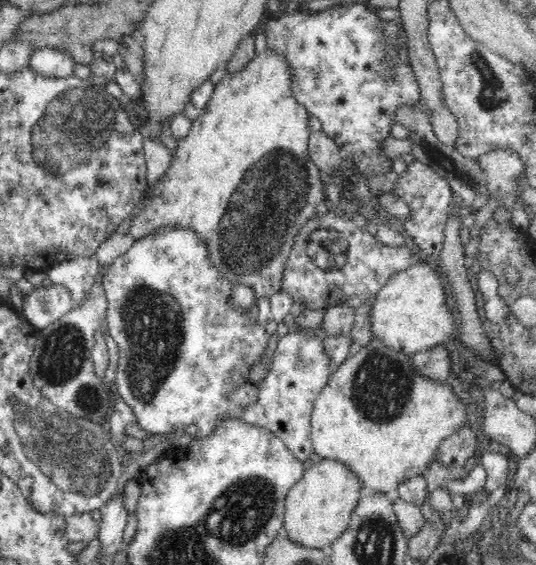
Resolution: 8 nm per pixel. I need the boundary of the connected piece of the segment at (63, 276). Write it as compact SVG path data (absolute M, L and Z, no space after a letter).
M96 256L65 261L47 270L53 283L66 287L72 294L73 305L82 305L84 297L92 292L92 287L99 280L98 269L101 267Z

